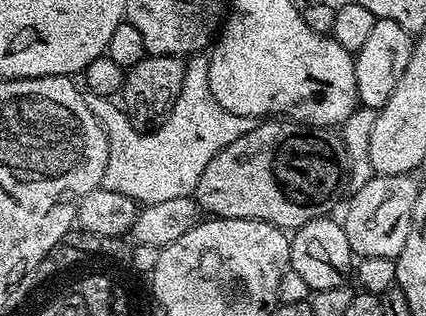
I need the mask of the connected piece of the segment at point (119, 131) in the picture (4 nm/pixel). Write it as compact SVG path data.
M192 56L186 66L181 95L171 108L167 120L154 131L135 129L112 98L86 94L89 111L93 111L101 123L109 143L109 163L105 167L102 184L104 188L121 192L143 205L192 196L201 179L201 171L209 167L209 159L217 156L229 143L241 139L248 128L255 127L256 118L233 115L215 102L213 91L209 91L209 63L206 56Z

